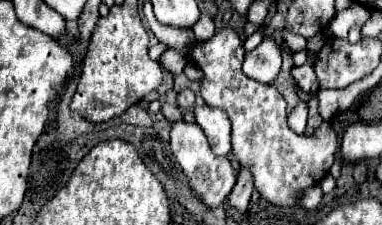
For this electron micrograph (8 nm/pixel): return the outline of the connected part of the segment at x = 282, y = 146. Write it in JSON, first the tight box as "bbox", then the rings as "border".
{"bbox":[189,27,339,207],"border":[[[223,27],[211,39],[193,41],[191,49],[189,49],[189,61],[193,65],[197,65],[197,69],[201,69],[201,73],[203,73],[201,97],[205,99],[205,103],[209,107],[219,107],[219,109],[229,113],[229,119],[231,119],[231,125],[233,125],[233,131],[231,131],[233,155],[237,157],[239,165],[241,167],[251,167],[253,179],[255,179],[255,189],[259,189],[263,199],[267,199],[269,203],[277,203],[279,207],[287,207],[287,205],[293,207],[293,205],[297,205],[295,195],[299,191],[317,185],[327,175],[329,167],[337,159],[339,137],[337,137],[337,133],[333,131],[333,127],[329,123],[323,123],[319,127],[319,131],[315,131],[311,137],[297,135],[295,131],[291,131],[289,125],[287,125],[287,111],[285,111],[287,105],[285,105],[283,95],[271,85],[263,85],[255,79],[249,79],[241,71],[243,55],[245,55],[243,37],[231,27]]]}

